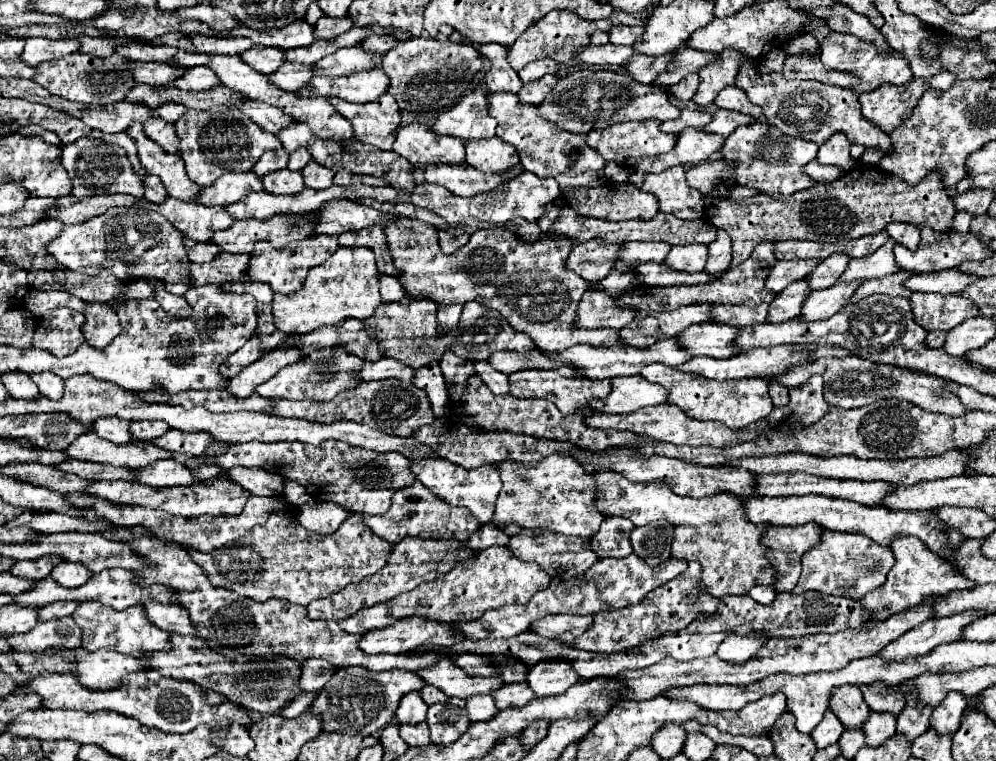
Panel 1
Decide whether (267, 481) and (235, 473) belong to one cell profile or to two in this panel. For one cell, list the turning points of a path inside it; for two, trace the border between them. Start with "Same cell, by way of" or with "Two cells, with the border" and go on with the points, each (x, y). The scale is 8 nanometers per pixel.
Same cell, by way of (251, 475)

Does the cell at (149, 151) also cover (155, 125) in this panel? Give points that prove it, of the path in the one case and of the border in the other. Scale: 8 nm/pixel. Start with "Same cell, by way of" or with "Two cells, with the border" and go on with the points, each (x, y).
Two cells, with the border (143, 123), (144, 132), (150, 140), (159, 144), (166, 152), (179, 154)

